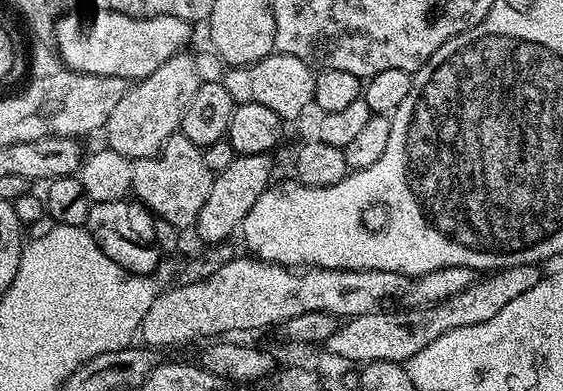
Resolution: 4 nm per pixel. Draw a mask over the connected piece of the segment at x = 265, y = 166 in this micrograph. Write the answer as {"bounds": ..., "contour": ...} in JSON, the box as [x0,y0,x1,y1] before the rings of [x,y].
{"bounds":[196,154,274,244],"contour":[[[269,154],[265,155],[239,155],[225,169],[217,172],[212,181],[212,189],[208,193],[208,201],[200,208],[196,232],[203,244],[225,244],[229,235],[241,228],[244,217],[261,199],[262,194],[272,182],[270,174],[274,171],[274,163]]]}

